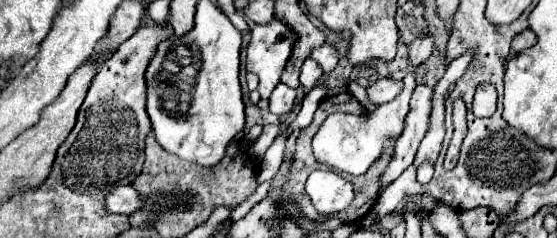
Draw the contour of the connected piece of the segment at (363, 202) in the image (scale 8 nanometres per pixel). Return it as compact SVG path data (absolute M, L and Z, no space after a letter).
M386 146L384 154L380 156L380 160L376 160L366 174L356 176L356 208L346 208L338 214L340 220L344 222L356 222L360 218L364 218L372 206L378 200L378 190L380 190L380 174L384 172L384 168L390 164L392 160L392 148L394 146Z

